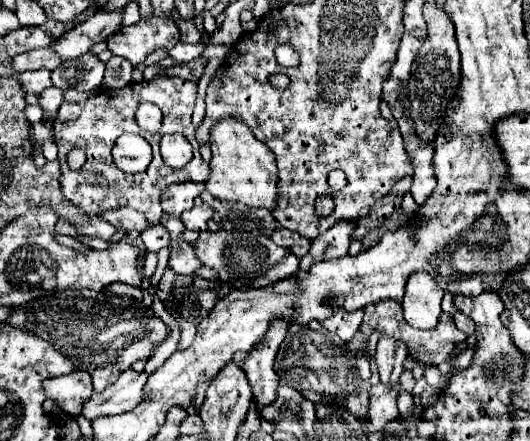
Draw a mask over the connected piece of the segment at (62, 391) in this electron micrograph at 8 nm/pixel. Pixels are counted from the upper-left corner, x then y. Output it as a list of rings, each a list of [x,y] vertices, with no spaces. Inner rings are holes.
[[[74,371],[70,375],[44,381],[46,397],[54,399],[68,415],[78,415],[80,407],[92,397],[92,377],[86,371]]]

